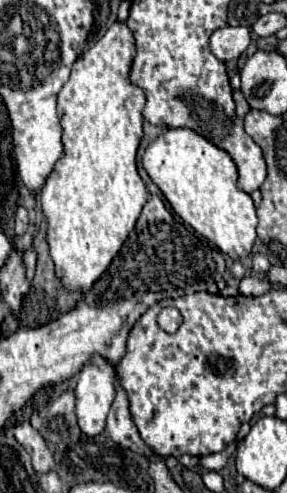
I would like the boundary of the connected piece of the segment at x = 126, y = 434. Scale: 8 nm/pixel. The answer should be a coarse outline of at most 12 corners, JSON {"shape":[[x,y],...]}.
{"shape":[[127,394],[117,396],[107,416],[113,442],[139,454],[151,448],[139,438],[131,422]]}

